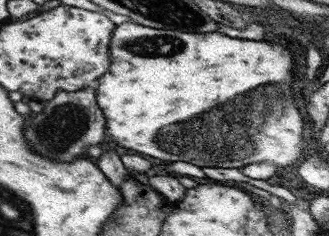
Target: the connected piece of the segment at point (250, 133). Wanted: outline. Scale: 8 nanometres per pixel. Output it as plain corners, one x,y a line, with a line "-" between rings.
124,22
116,25
110,37
110,67
106,73
102,74
93,85
96,90
96,100
100,110
104,112
106,118
106,134
108,138
112,138
112,142
116,146
134,150
134,152
142,152
144,155
158,158
165,163
172,162
190,162
196,164
200,168
210,166
210,168
234,168
245,167
255,162
274,162
276,166
287,168
294,165
294,162
300,160
304,156
304,138
302,136
304,130
304,121
302,114
299,112
294,92
291,88
294,83
294,54
290,52
290,48
285,48
279,43
267,40
238,40
238,38
230,38
224,34
186,34
181,28
174,30
164,30
142,26
134,22

